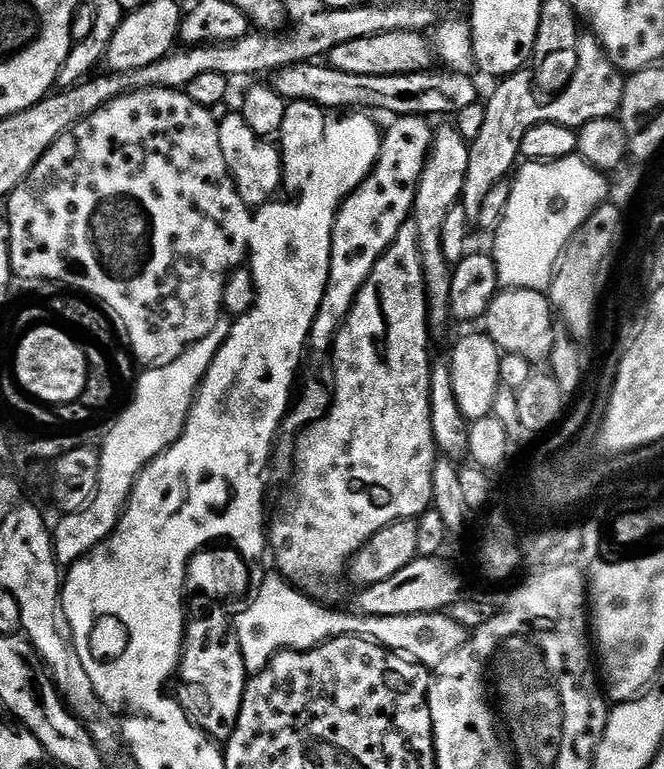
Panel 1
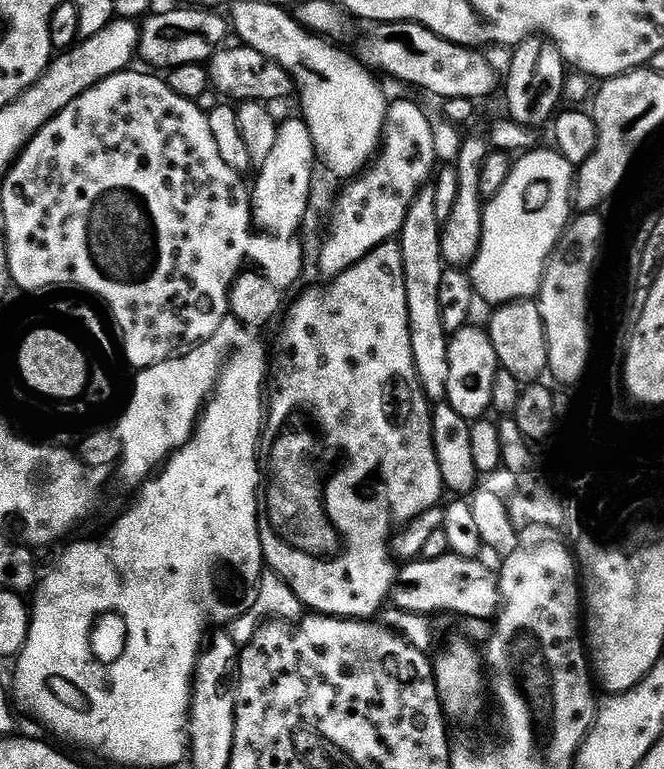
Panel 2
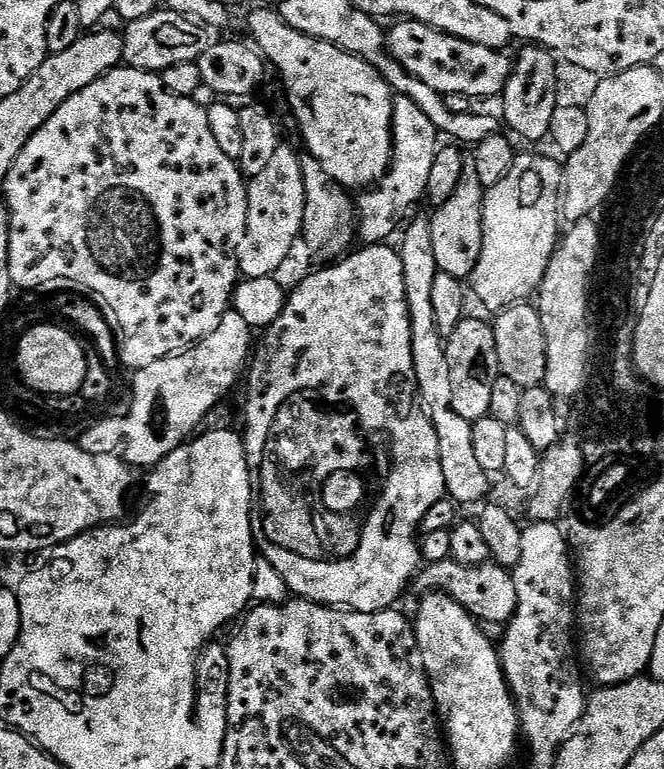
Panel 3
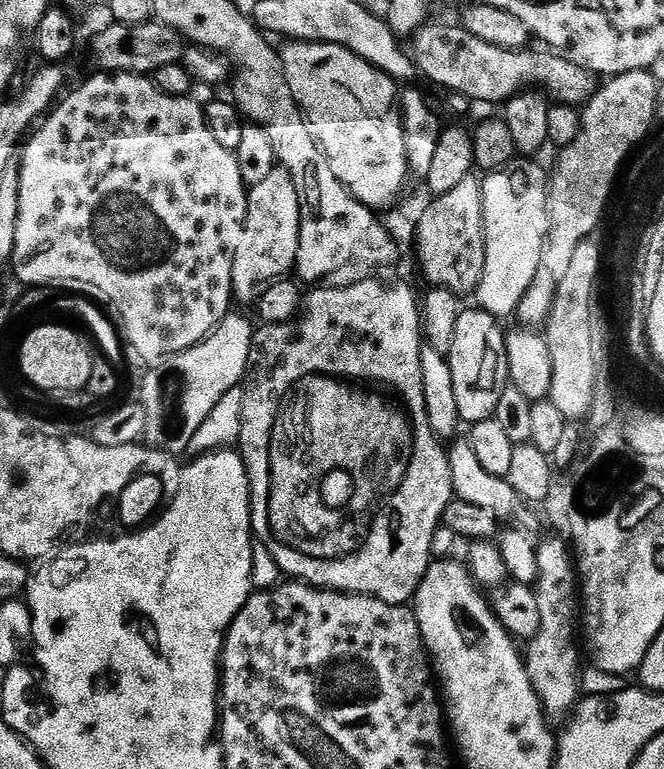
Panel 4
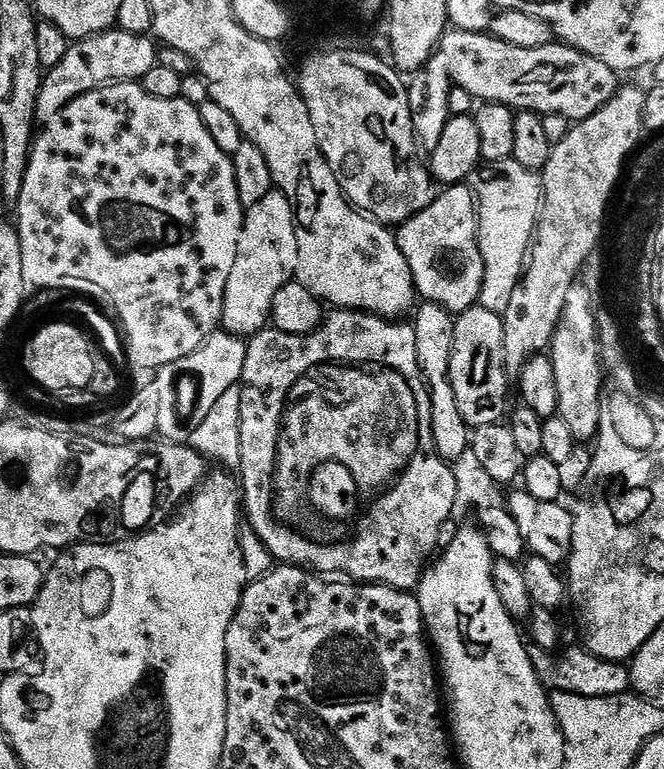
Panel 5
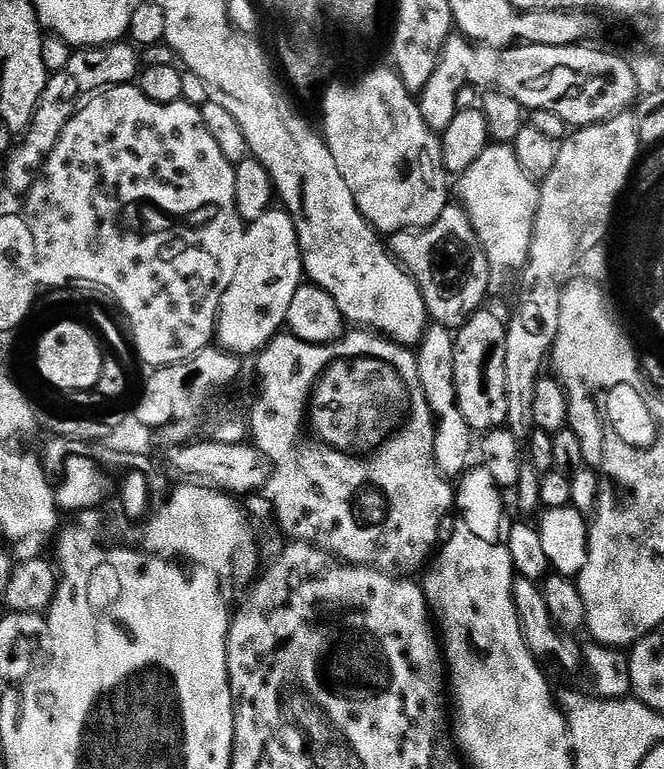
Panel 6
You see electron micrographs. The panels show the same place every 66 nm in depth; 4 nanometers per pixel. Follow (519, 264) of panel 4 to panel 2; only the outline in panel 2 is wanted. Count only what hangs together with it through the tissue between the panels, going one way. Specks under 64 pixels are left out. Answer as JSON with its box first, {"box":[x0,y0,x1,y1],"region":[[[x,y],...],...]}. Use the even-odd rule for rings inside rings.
{"box":[470,151,574,306],"region":[[[538,151],[517,155],[505,184],[484,204],[484,229],[480,235],[480,250],[470,265],[470,279],[473,293],[491,306],[532,300],[539,293],[545,268],[574,216],[574,166],[560,151]]]}

